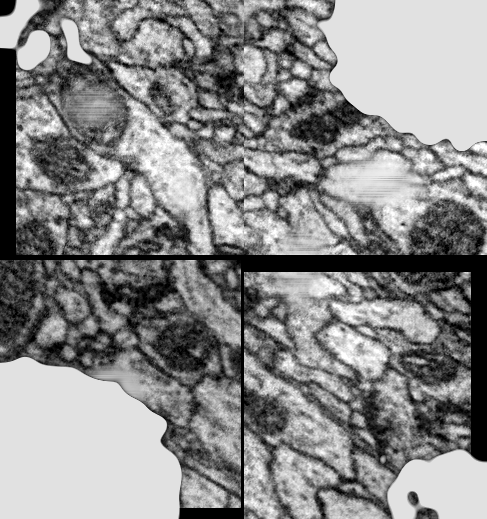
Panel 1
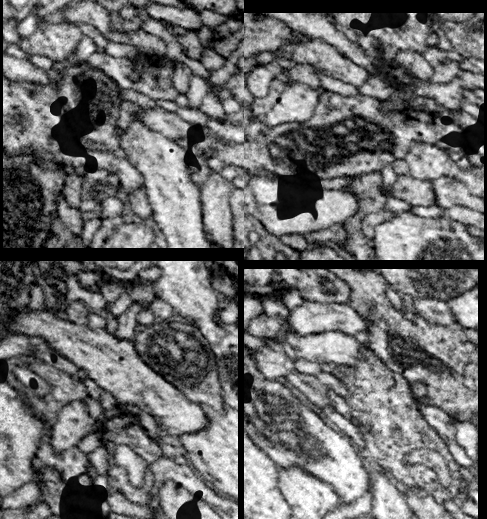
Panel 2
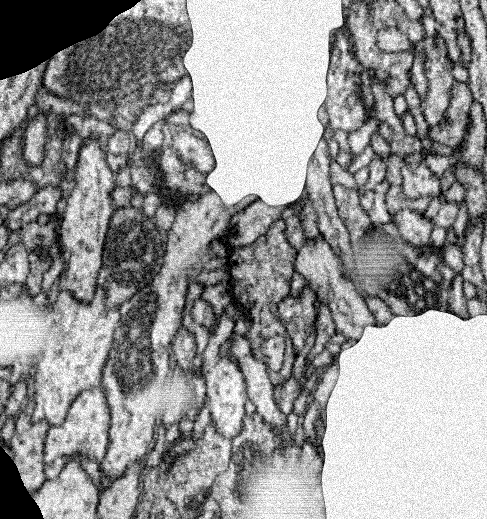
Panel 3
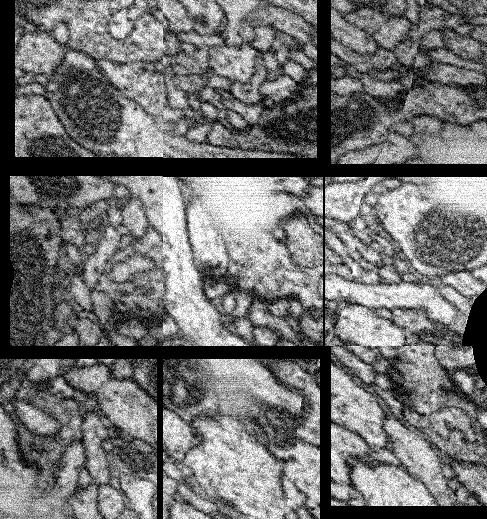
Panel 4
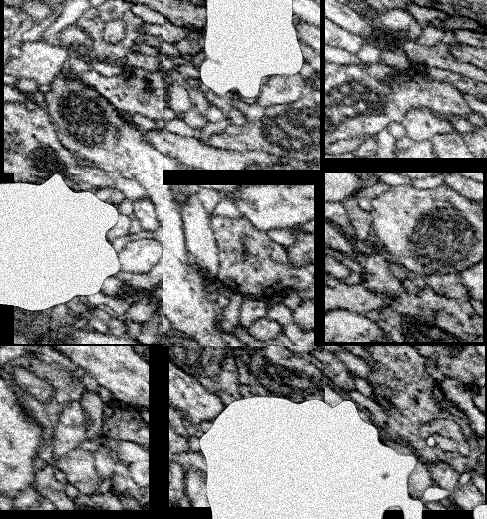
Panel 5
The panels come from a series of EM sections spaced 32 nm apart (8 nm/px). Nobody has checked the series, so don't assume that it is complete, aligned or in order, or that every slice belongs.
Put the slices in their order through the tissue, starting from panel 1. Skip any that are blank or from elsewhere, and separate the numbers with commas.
1, 4, 3, 5, 2

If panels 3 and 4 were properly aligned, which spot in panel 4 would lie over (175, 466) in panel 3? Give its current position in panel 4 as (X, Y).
(408, 388)

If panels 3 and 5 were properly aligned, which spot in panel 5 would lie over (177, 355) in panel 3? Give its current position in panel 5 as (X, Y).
(306, 349)

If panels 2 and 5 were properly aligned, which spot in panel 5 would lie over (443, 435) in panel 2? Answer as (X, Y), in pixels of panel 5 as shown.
(460, 403)

